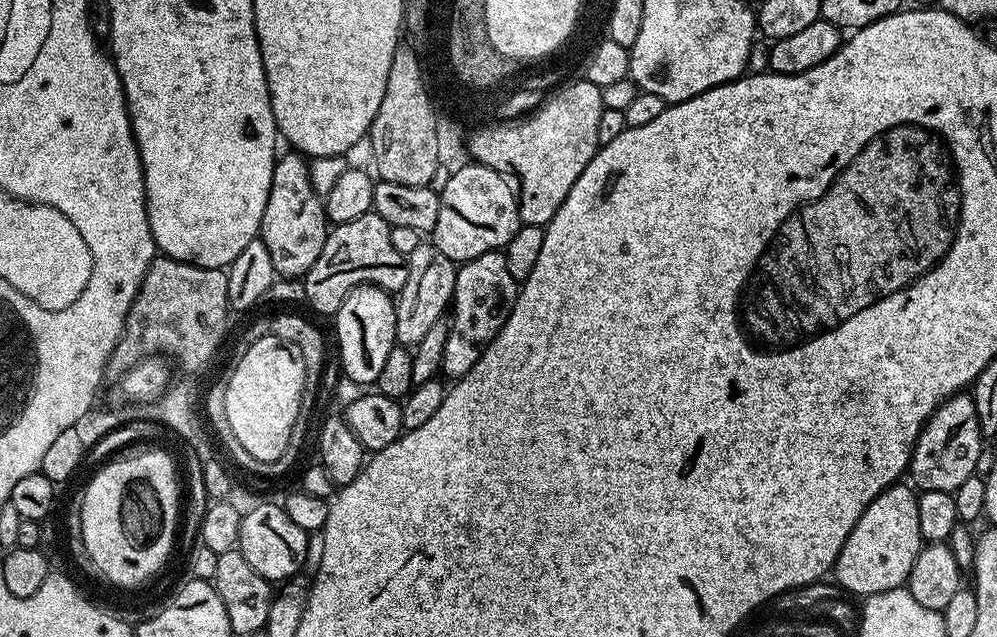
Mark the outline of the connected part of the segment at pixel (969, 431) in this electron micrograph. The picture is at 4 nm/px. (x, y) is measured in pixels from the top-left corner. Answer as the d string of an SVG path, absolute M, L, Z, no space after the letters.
M957 394L949 400L939 404L936 412L920 436L912 446L912 459L910 461L911 483L920 492L930 490L942 490L943 492L955 492L966 478L970 478L977 471L976 463L980 460L980 434L978 411L971 395Z

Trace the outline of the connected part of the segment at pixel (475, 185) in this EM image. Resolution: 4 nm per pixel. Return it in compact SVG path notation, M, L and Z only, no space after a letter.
M467 163L449 175L446 186L439 192L438 222L430 233L431 243L442 250L446 258L457 262L501 251L522 226L516 193L509 177L485 164Z

